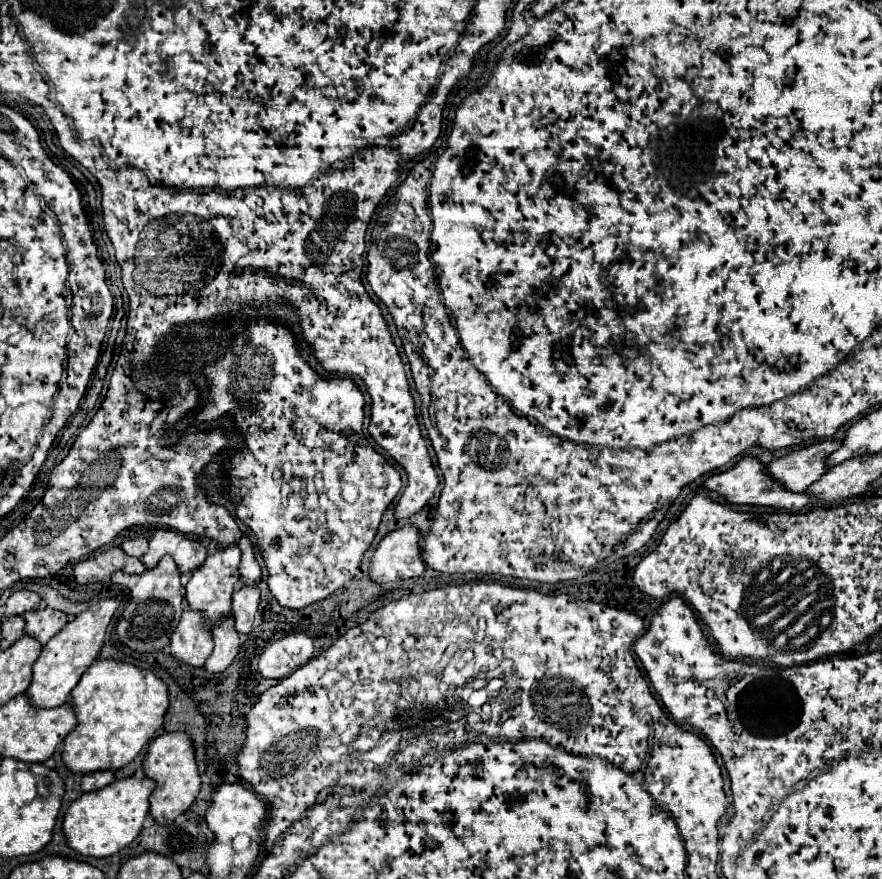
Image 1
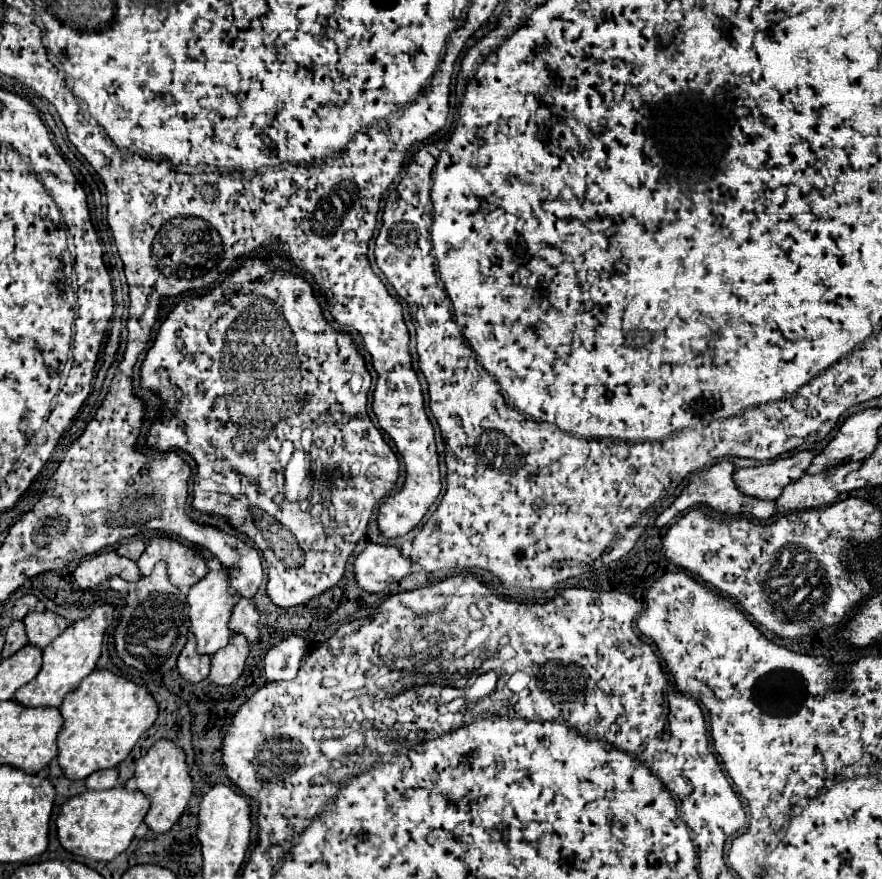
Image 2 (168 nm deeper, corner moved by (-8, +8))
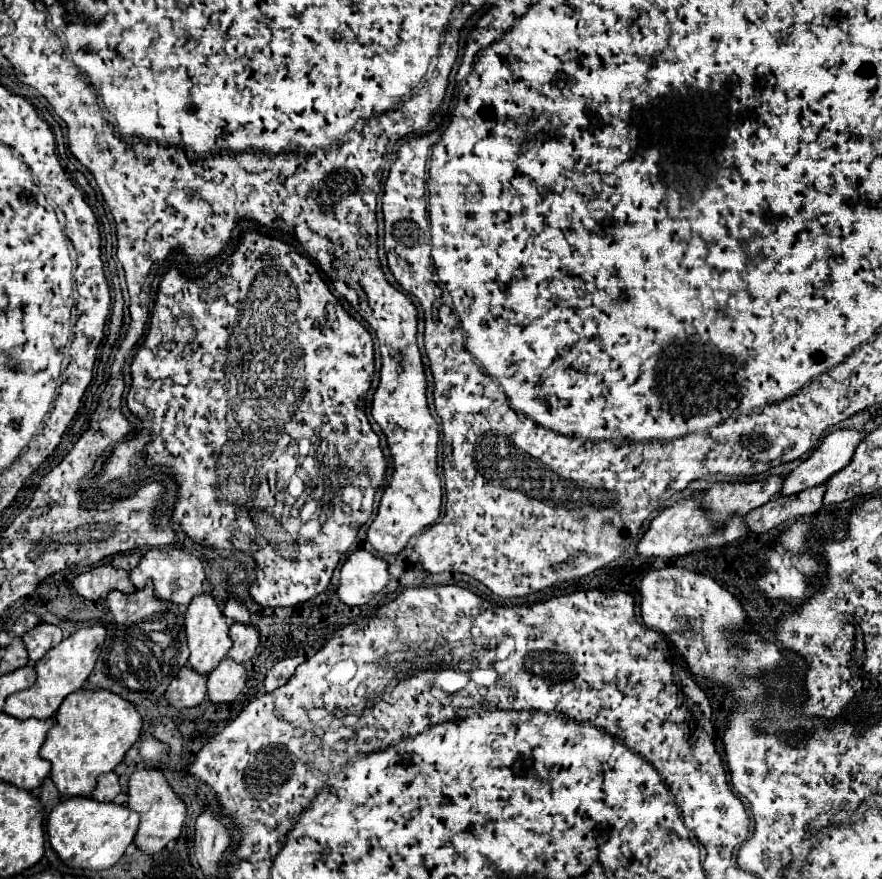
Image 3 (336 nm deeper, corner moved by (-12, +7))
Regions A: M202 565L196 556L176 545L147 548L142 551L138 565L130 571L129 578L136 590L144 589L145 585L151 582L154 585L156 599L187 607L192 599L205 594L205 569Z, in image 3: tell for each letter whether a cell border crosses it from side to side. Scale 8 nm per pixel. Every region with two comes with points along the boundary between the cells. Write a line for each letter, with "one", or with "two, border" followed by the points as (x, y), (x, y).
A: one

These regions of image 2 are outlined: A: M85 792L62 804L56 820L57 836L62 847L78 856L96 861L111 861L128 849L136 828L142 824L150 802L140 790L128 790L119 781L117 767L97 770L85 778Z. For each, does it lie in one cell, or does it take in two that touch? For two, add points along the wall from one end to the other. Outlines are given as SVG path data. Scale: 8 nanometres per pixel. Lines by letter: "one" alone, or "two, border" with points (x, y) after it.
A: two, border (120, 783), (111, 788), (87, 789)

